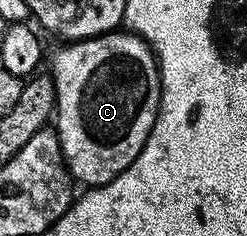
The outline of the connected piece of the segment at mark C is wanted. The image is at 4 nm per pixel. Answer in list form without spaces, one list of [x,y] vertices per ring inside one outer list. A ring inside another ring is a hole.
[[[129,30],[105,32],[104,35],[93,36],[90,40],[75,40],[63,43],[61,47],[62,49],[54,56],[52,75],[54,77],[54,85],[56,86],[56,98],[58,99],[58,107],[56,109],[56,121],[58,120],[58,124],[56,123],[56,131],[58,141],[62,147],[62,156],[66,159],[66,169],[69,170],[71,177],[79,185],[81,185],[80,183],[86,184],[82,186],[107,184],[112,182],[112,178],[119,176],[132,163],[140,154],[144,142],[148,142],[148,134],[158,117],[160,94],[162,93],[162,75],[158,72],[158,58],[154,55],[154,51],[150,49],[150,45],[141,36],[136,36]]]

